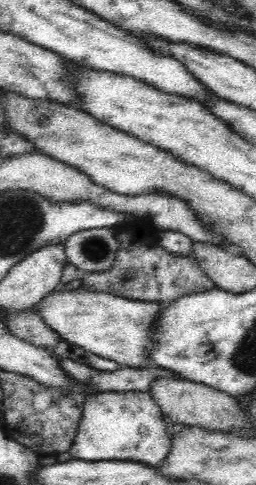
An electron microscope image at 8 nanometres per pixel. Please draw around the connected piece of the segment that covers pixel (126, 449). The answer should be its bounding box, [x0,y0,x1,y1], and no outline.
[68,392,171,469]

